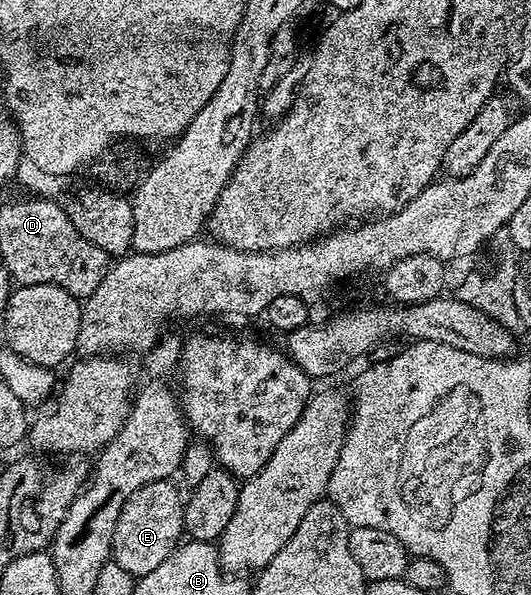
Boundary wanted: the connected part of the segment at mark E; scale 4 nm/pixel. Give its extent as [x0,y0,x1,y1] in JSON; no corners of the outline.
[111,479,184,576]

